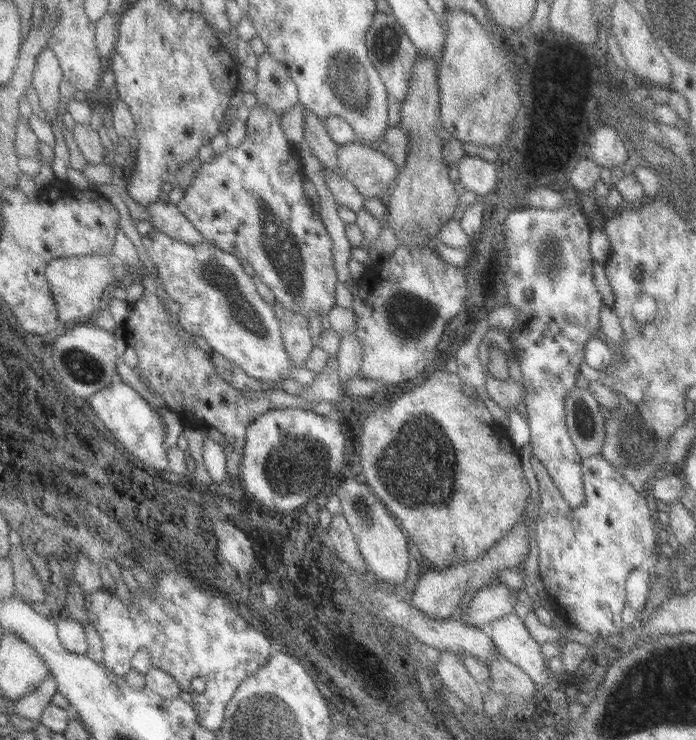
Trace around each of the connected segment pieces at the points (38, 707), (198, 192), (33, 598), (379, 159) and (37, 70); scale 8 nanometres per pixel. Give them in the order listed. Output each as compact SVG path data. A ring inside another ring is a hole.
M45 677L37 688L21 698L13 700L13 714L27 720L38 720L42 710L50 704L51 696L56 692L53 677Z
M254 105L249 109L249 117L245 120L245 136L244 140L235 147L227 146L223 151L217 155L213 155L210 162L201 164L197 171L194 171L193 180L191 185L185 188L182 192L182 197L178 199L175 206L178 211L195 227L195 230L202 236L202 240L207 243L216 246L225 253L229 253L231 256L237 257L240 261L243 260L251 266L253 274L263 282L271 290L271 294L274 296L274 300L277 304L281 305L281 308L289 311L289 313L299 314L303 319L307 320L311 317L311 314L317 314L317 317L325 316L331 311L331 308L335 307L334 288L336 285L336 274L334 271L333 259L332 259L332 241L319 218L316 211L313 210L309 201L305 199L303 195L303 189L301 184L305 179L302 176L300 168L299 157L295 146L287 141L283 131L280 128L281 114L277 114L272 110L267 110L262 105Z
M21 546L13 547L8 550L7 556L13 569L13 588L15 594L28 604L43 602L45 591L37 576L35 569L28 561L26 554Z
M353 141L338 145L335 153L338 174L348 180L363 198L389 192L398 169L375 148Z
M43 48L37 55L30 85L38 96L38 105L48 120L53 122L59 93L57 85L61 82L62 72L52 52Z

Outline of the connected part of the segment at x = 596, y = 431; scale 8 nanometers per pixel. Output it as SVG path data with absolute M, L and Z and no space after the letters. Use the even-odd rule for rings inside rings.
M574 387L564 402L569 438L581 460L597 455L604 439L603 409L586 390Z

